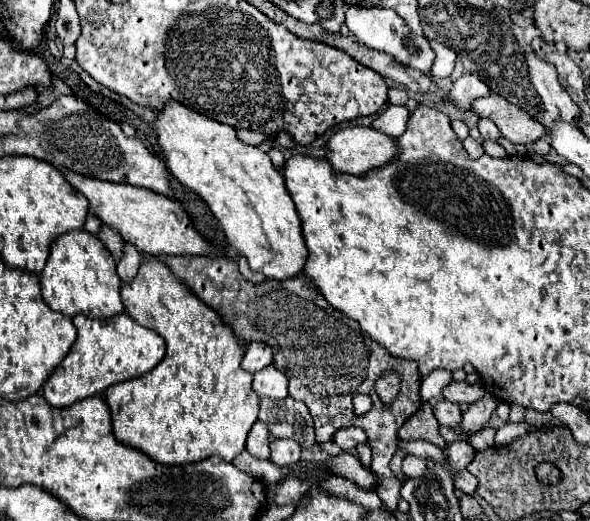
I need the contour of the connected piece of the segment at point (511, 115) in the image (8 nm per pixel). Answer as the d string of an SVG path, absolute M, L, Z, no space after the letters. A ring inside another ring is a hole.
M498 94L474 100L468 112L476 114L478 118L490 118L500 128L502 136L514 144L526 146L546 134L546 128L540 122Z

